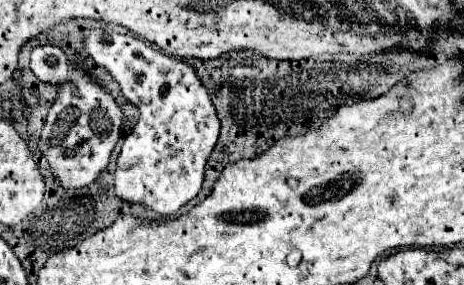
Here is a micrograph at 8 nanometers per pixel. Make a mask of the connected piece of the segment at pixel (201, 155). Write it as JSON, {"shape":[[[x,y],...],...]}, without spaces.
{"shape":[[[94,29],[84,37],[84,49],[98,67],[104,67],[112,75],[112,79],[120,85],[124,97],[128,97],[128,101],[132,101],[140,109],[140,119],[134,125],[132,133],[126,135],[122,151],[118,155],[118,167],[114,173],[114,195],[126,203],[142,205],[158,215],[174,215],[182,205],[186,205],[200,193],[206,161],[218,141],[220,121],[216,117],[216,109],[210,101],[208,91],[196,77],[192,65],[168,57],[132,35],[122,35],[108,29]]]}

